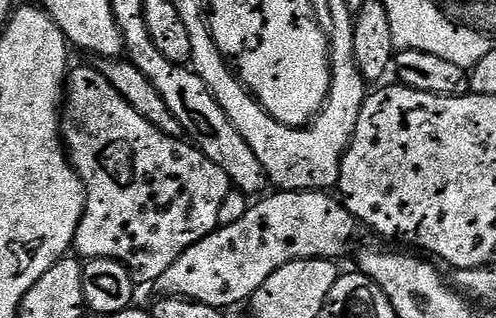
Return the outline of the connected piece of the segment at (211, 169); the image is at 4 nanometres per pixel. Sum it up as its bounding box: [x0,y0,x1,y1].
[61,65,233,284]

